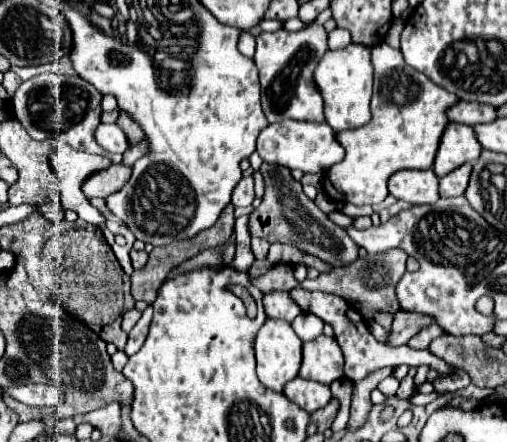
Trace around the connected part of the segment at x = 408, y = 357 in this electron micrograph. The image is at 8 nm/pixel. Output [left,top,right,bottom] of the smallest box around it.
[290,287,454,381]

